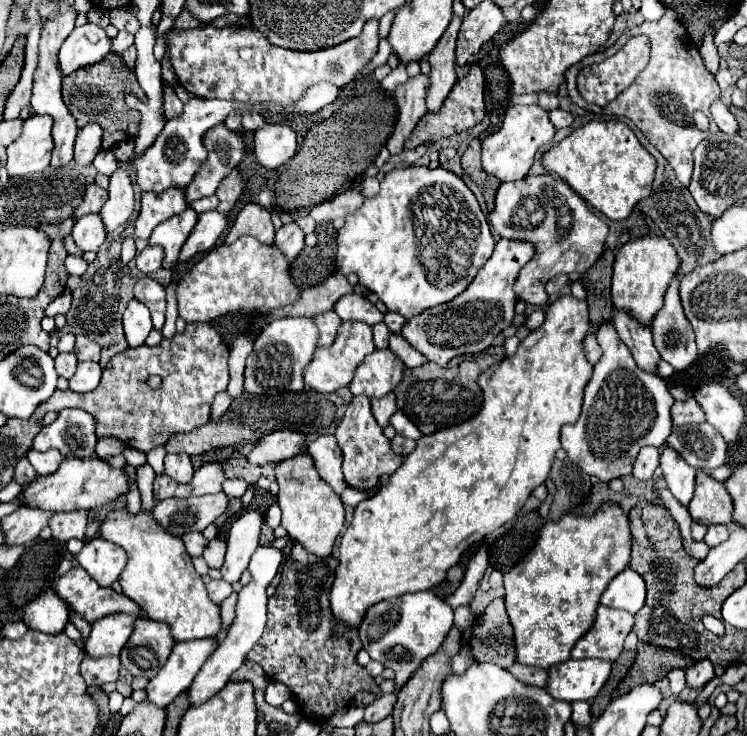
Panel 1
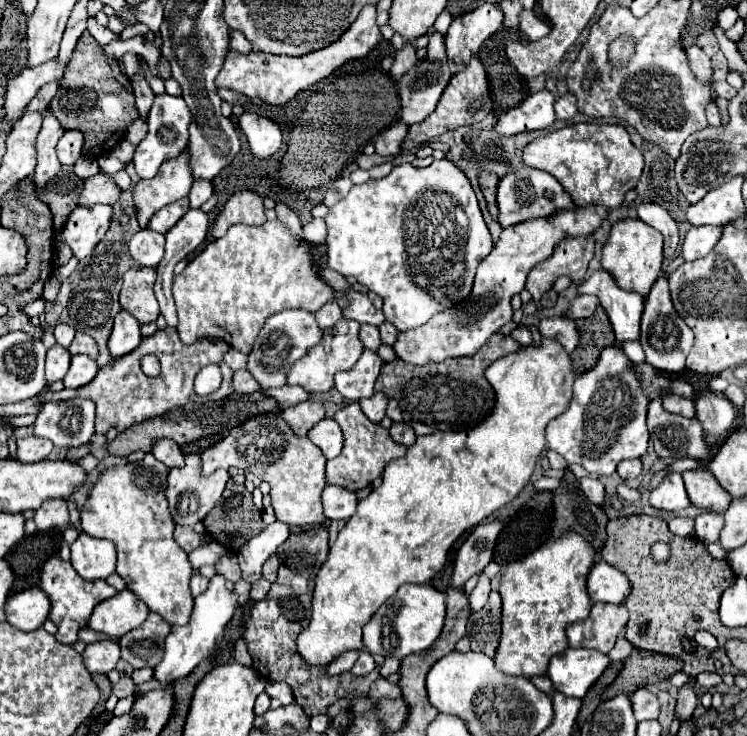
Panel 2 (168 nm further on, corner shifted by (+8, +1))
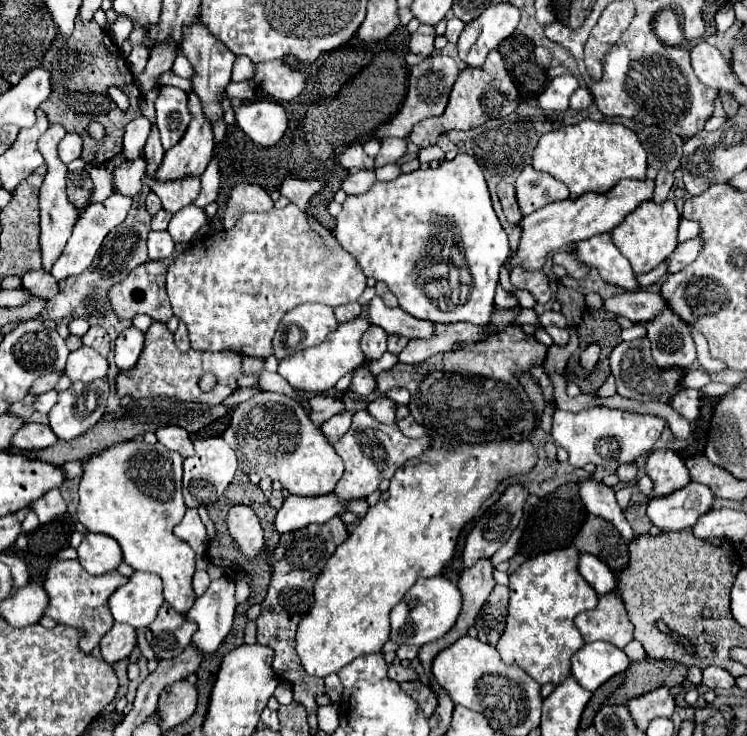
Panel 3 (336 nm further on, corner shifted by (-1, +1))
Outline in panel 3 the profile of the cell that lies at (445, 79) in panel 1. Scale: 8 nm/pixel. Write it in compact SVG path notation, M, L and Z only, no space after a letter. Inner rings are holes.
M431 55L431 57L427 57L427 63L419 63L419 65L411 67L409 69L409 89L415 89L415 91L409 93L409 89L407 89L407 97L405 97L403 107L399 109L399 113L391 121L387 121L387 125L381 125L375 131L375 137L377 139L407 137L419 121L423 121L427 117L443 115L443 111L447 107L451 87L457 81L457 75L459 75L457 63L451 57L445 57L445 55Z

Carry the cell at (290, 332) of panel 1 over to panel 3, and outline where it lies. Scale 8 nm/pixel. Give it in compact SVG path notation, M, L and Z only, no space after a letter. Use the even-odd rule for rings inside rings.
M303 303L291 309L279 323L273 339L275 357L283 359L295 351L319 345L329 333L337 329L335 313L329 305Z

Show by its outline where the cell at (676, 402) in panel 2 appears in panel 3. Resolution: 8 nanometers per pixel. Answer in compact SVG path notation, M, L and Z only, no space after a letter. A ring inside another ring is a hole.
M681 389L681 391L673 397L671 407L673 407L681 417L685 417L687 421L697 419L697 415L699 415L699 391L697 391L697 389Z

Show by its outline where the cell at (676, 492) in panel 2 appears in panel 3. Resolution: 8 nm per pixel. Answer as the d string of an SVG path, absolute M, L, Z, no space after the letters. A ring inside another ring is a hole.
M691 481L683 491L667 495L667 499L655 499L647 505L649 521L663 533L681 531L693 527L697 519L713 509L715 495L707 485Z

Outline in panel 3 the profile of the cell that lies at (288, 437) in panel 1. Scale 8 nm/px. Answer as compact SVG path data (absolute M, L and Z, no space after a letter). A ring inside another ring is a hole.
M317 395L317 397L311 397L309 403L311 403L311 409L313 409L311 421L319 427L325 419L329 419L335 413L341 413L345 409L345 401L339 395Z

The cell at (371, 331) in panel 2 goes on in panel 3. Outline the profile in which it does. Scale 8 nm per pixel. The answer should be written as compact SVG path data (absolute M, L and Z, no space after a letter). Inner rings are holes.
M371 325L361 337L361 351L365 359L379 359L387 351L387 333L381 327Z

